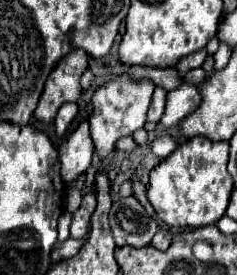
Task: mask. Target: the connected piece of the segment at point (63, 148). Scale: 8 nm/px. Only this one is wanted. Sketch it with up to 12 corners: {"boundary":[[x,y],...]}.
{"boundary":[[89,123],[59,143],[61,177],[73,183],[93,157]]}

